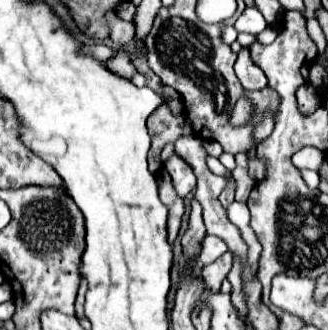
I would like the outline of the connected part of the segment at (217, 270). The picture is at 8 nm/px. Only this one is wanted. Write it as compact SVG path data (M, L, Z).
M228 251L228 253L224 253L218 261L210 263L210 265L206 265L206 267L202 269L202 277L204 277L206 285L220 285L222 279L228 275L230 267L232 267L232 255L230 255L230 251Z

